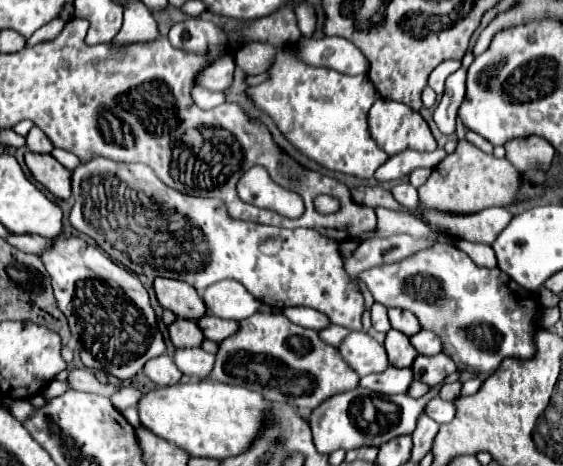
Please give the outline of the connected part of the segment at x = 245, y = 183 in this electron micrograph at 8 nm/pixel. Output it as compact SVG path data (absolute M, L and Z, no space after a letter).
M253 167L249 169L239 185L237 185L237 193L241 199L247 199L247 203L257 205L257 207L269 207L273 211L279 211L281 215L293 217L297 213L295 207L299 207L299 211L303 211L303 201L301 197L297 197L291 191L283 191L283 187L279 187L269 173L265 173L263 167Z

